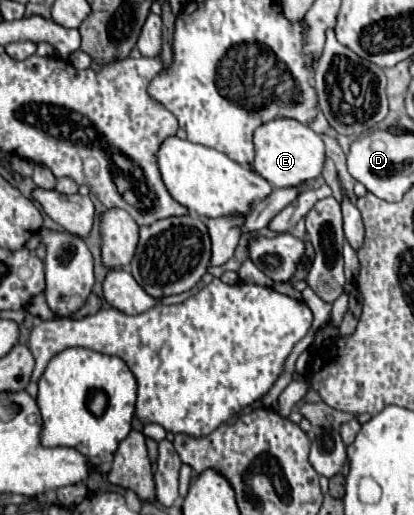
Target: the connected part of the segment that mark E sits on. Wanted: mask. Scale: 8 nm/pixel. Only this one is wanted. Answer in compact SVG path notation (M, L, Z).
M272 120L272 122L262 124L254 132L254 148L256 148L256 160L254 160L252 168L276 188L296 188L296 186L304 186L304 184L314 182L322 174L324 160L326 160L322 138L310 126L298 124L296 120Z

